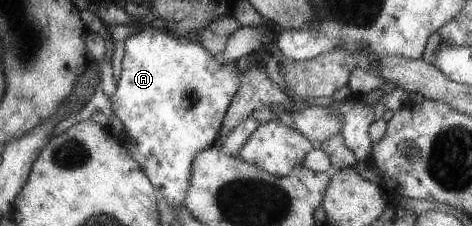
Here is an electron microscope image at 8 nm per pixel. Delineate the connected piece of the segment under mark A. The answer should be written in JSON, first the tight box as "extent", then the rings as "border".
{"extent":[108,25,240,209],"border":[[[151,25],[137,28],[137,33],[128,33],[123,50],[119,79],[115,91],[108,96],[111,111],[121,122],[120,140],[127,143],[126,152],[150,181],[158,199],[165,199],[171,209],[179,209],[184,205],[191,161],[199,151],[213,145],[227,106],[237,91],[240,75],[235,71],[234,61],[221,63],[219,55],[211,55],[201,42],[173,37]]]}

